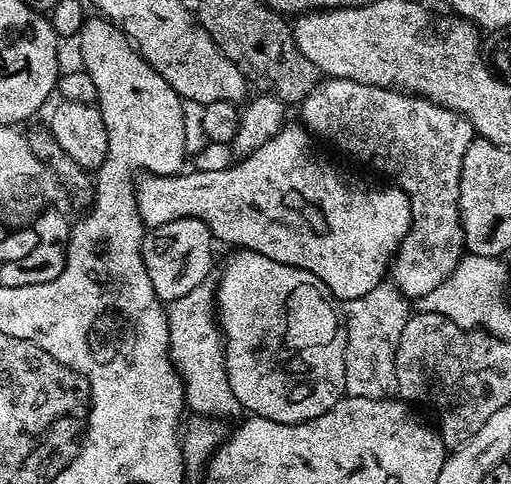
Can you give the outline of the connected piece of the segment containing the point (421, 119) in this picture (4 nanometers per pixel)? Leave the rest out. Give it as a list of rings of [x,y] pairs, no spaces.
[[[326,78],[324,81],[318,82],[316,89],[308,95],[300,104],[299,110],[305,120],[304,126],[308,128],[314,136],[322,135],[329,143],[334,143],[341,151],[346,151],[353,159],[358,159],[361,163],[366,163],[369,167],[374,167],[377,171],[382,171],[385,175],[390,175],[392,182],[400,187],[402,191],[407,193],[407,197],[411,201],[411,225],[405,240],[401,242],[401,248],[391,264],[391,279],[398,291],[402,295],[413,301],[420,301],[425,295],[431,293],[433,289],[439,285],[443,285],[443,281],[455,269],[455,265],[459,265],[462,255],[466,254],[465,238],[463,237],[463,225],[461,224],[461,210],[459,209],[459,179],[461,170],[463,169],[463,153],[467,153],[467,149],[473,144],[475,132],[472,124],[465,116],[460,115],[458,111],[452,111],[446,107],[440,107],[437,103],[432,103],[429,99],[423,99],[419,95],[406,93],[400,89],[391,87],[376,87],[375,85],[367,85],[359,81],[351,81],[350,79],[331,79]]]

